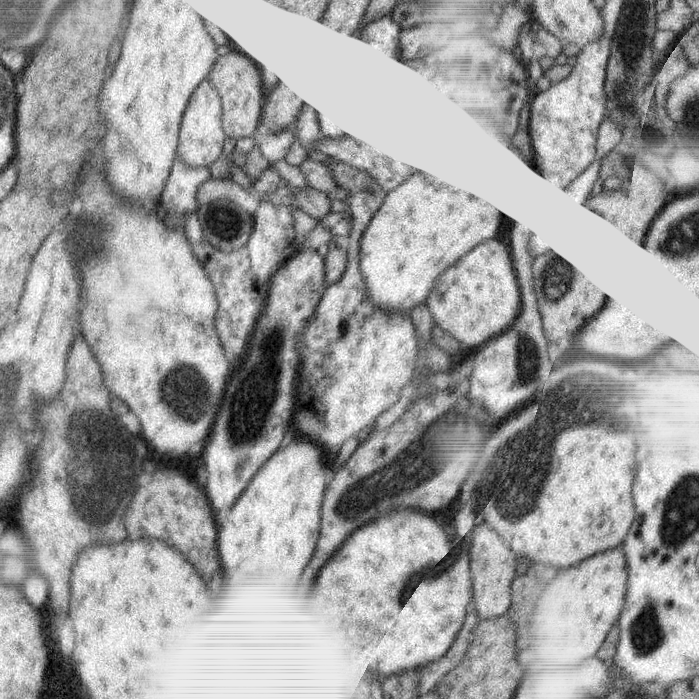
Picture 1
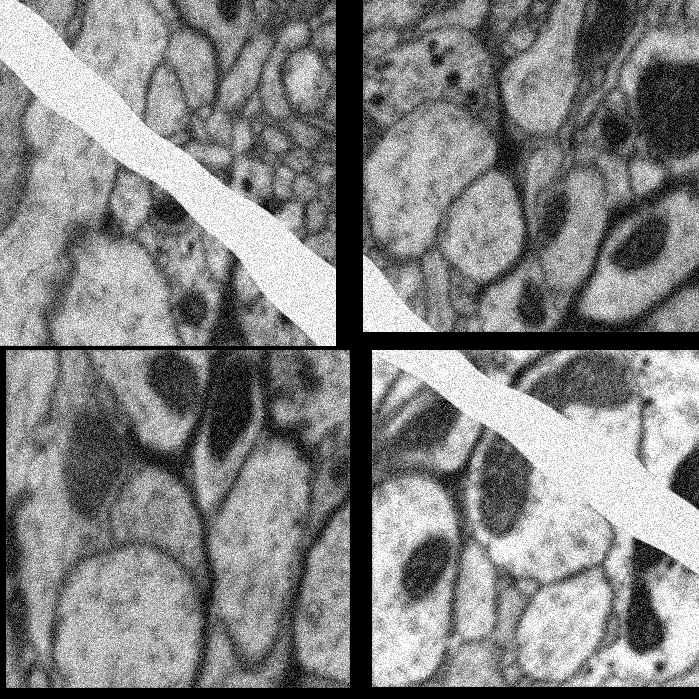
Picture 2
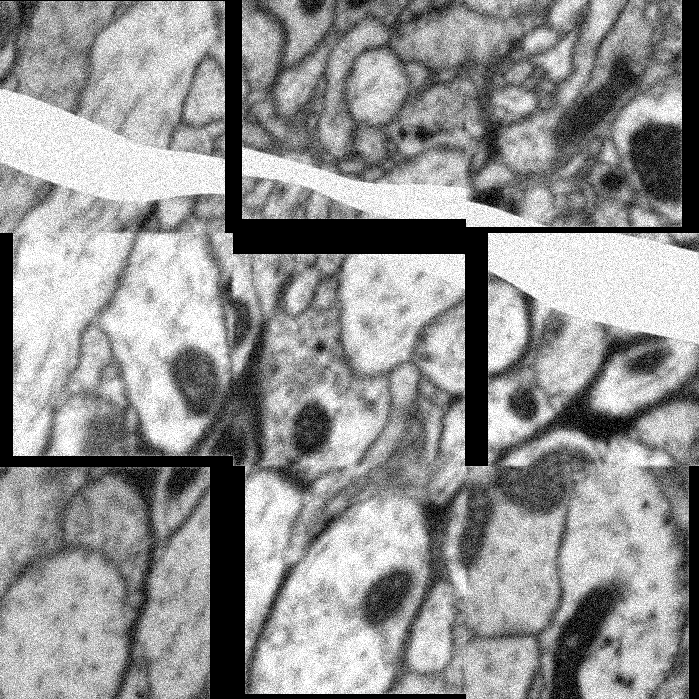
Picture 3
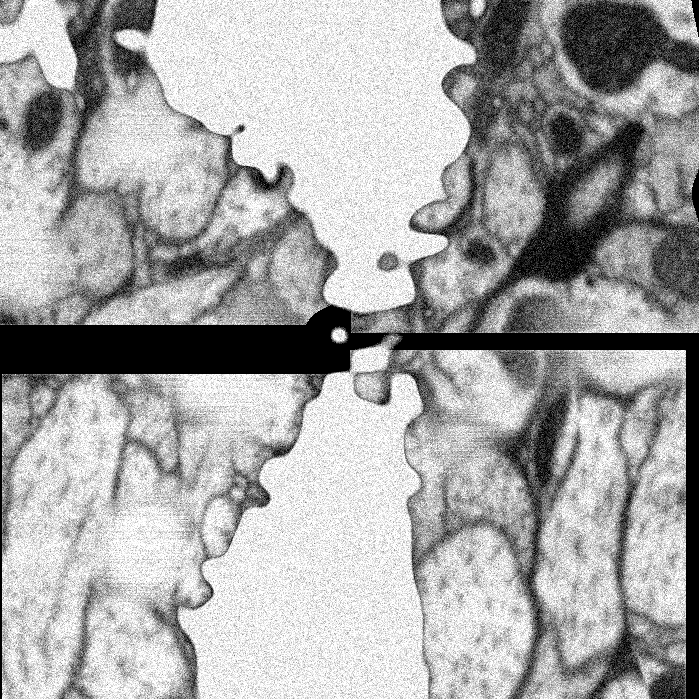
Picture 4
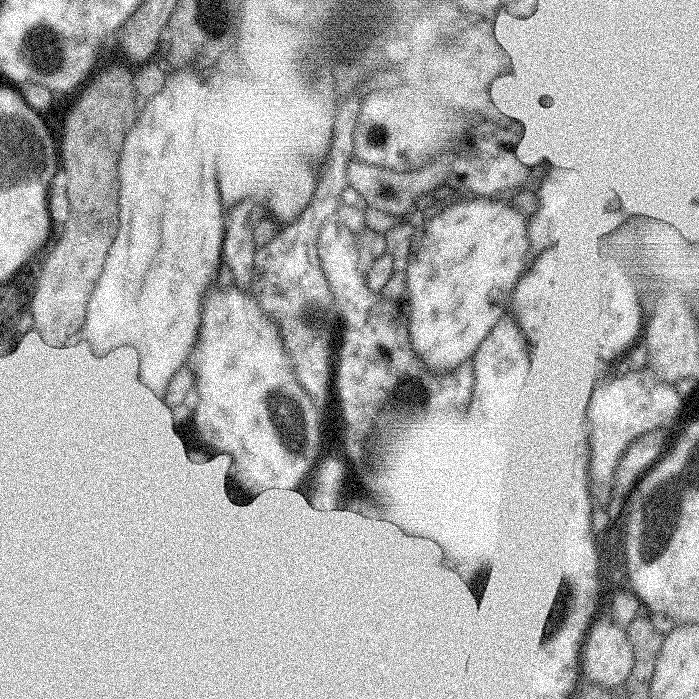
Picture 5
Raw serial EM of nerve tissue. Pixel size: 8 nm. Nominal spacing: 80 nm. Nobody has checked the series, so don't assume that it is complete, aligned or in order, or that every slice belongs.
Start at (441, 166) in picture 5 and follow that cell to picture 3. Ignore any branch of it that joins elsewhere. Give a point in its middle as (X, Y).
(336, 128)

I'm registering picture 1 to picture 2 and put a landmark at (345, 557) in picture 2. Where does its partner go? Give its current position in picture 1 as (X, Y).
(354, 578)

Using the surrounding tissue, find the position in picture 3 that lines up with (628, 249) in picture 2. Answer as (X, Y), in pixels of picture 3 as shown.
(635, 359)

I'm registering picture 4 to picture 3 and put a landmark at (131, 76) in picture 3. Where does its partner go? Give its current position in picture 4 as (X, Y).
(62, 479)

